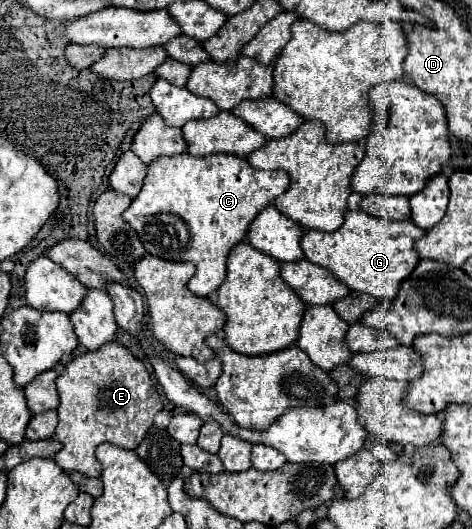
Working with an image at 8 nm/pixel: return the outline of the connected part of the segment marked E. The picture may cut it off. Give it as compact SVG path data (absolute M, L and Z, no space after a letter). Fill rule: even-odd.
M107 343L99 351L77 355L61 371L57 391L61 405L57 409L59 425L55 439L63 443L63 449L55 455L55 463L67 473L79 471L87 477L101 475L101 463L95 457L99 443L137 449L153 425L155 415L163 409L163 399L143 361L135 359L119 343Z

